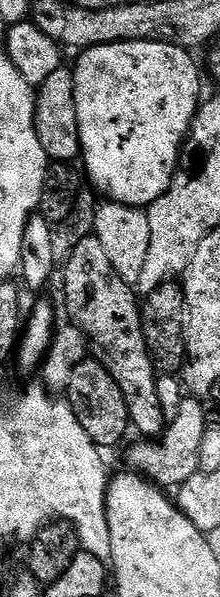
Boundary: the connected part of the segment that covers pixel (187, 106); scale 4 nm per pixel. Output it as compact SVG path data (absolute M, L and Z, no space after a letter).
M123 41L122 43L110 43L109 45L99 45L98 47L94 47L93 49L85 49L83 52L79 54L80 57L76 61L76 65L74 64L74 68L72 69L72 74L74 75L74 103L78 107L78 131L80 132L80 151L82 154L82 162L84 161L84 169L83 172L86 174L88 172L88 177L92 180L92 185L97 189L100 193L105 193L105 198L108 201L117 201L119 205L134 205L137 207L147 207L149 205L154 204L160 196L167 191L170 187L170 183L172 182L172 177L177 171L178 166L182 161L182 146L191 130L192 120L196 117L196 110L200 108L202 104L202 96L200 97L200 73L202 77L202 69L196 66L196 61L191 52L187 49L183 49L182 47L178 47L177 45L171 45L170 43L158 43L157 41Z

